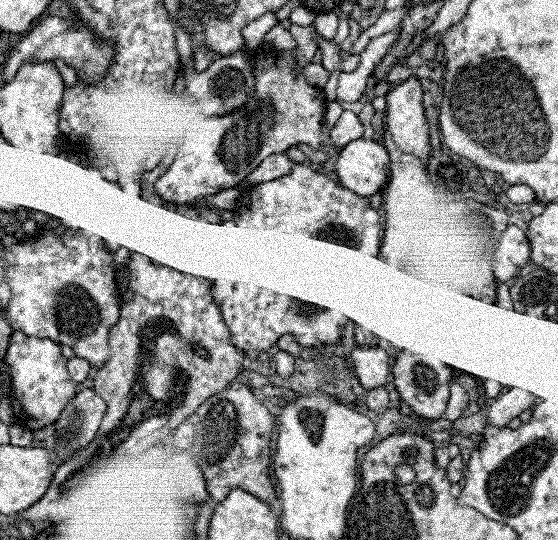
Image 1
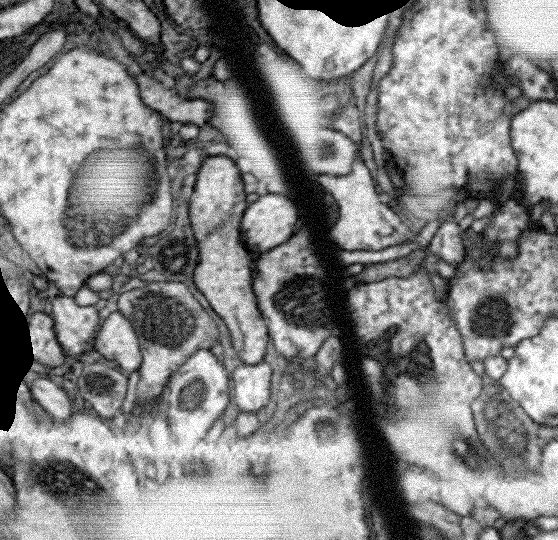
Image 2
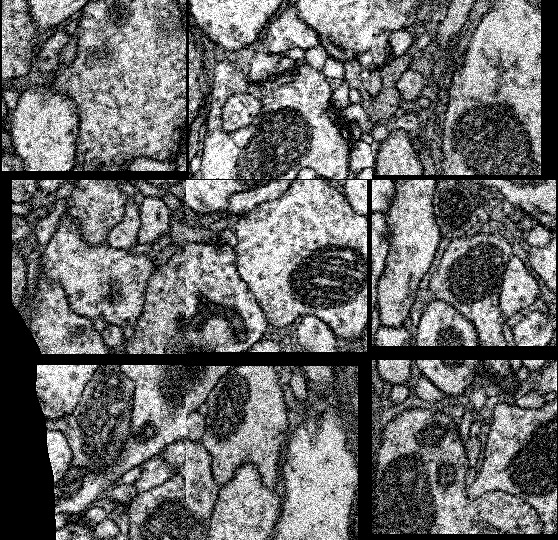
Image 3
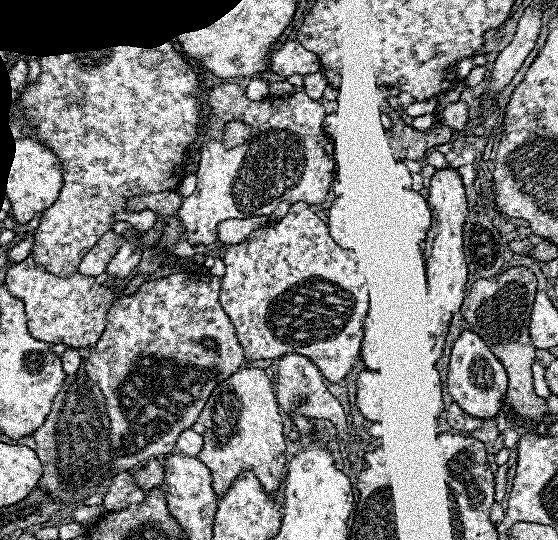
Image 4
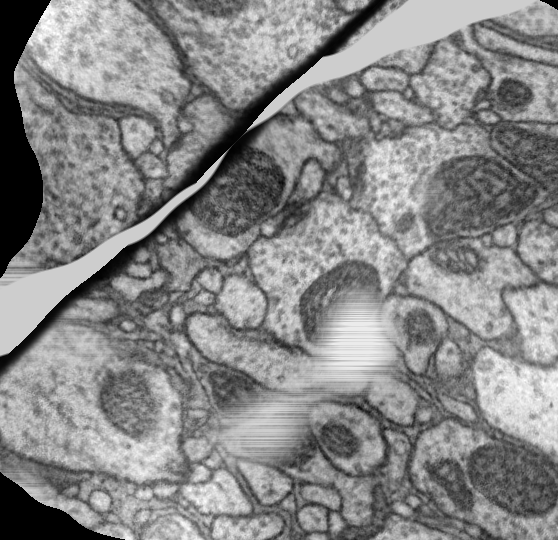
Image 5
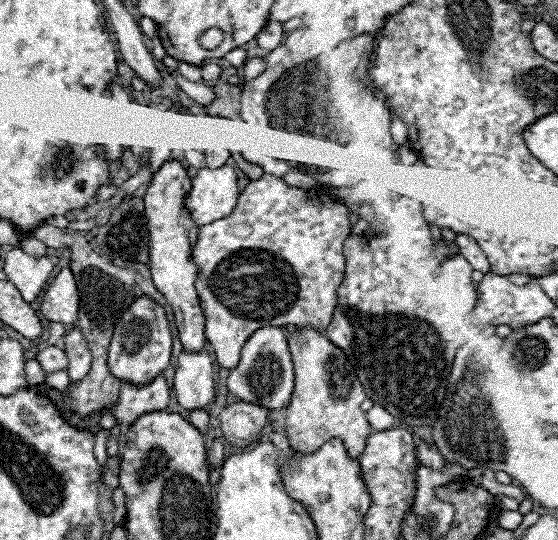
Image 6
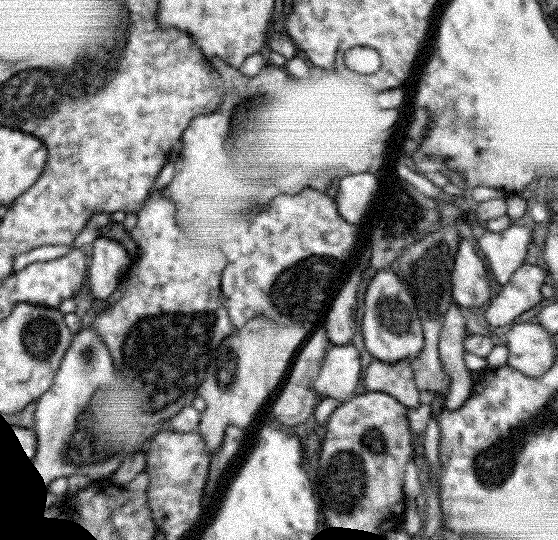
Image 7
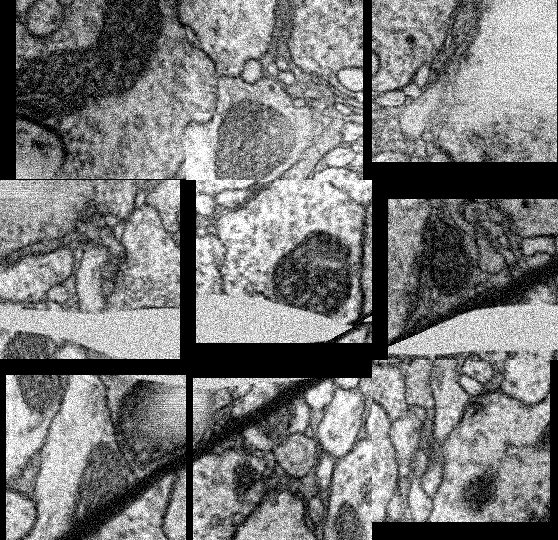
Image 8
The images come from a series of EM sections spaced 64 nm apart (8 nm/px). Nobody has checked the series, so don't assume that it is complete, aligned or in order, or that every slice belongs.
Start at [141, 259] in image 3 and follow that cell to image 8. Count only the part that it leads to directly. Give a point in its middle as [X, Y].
[29, 282]

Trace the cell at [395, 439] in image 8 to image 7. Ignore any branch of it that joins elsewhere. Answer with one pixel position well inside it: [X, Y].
[418, 418]

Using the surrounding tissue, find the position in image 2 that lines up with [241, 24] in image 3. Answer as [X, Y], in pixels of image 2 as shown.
[324, 62]

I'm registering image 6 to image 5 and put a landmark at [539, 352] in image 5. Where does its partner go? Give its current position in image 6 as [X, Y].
[298, 493]

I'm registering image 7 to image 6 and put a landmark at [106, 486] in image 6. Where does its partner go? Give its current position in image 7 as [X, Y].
[426, 462]

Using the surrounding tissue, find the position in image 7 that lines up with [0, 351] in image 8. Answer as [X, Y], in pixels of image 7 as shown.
[13, 335]

